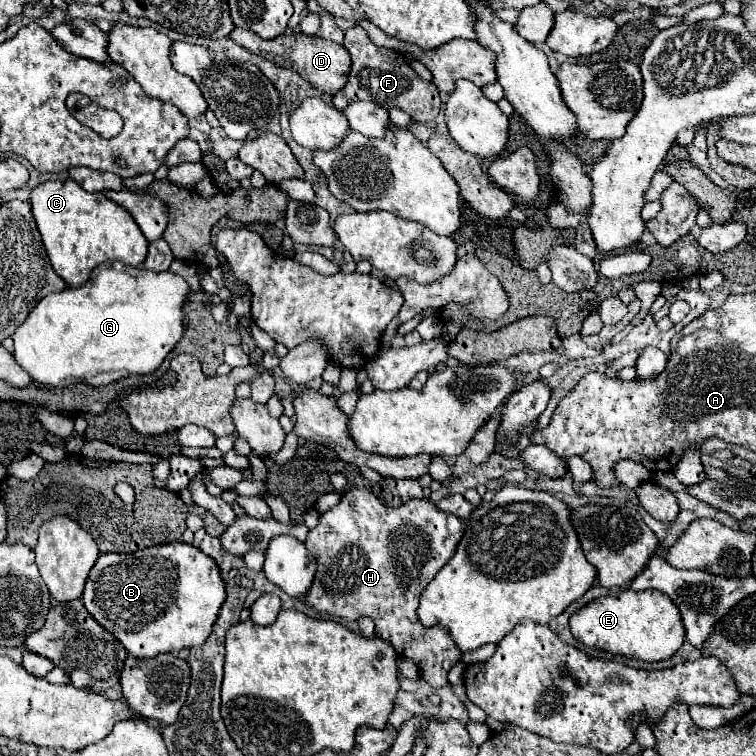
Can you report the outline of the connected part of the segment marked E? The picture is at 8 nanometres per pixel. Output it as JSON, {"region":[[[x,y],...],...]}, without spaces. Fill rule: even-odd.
{"region":[[[623,589],[615,597],[597,597],[585,607],[581,607],[577,613],[571,615],[571,633],[577,641],[581,641],[587,647],[597,647],[599,651],[607,651],[613,655],[623,655],[631,659],[641,659],[641,661],[663,661],[669,659],[671,655],[677,653],[677,649],[685,641],[685,627],[681,621],[681,613],[675,607],[675,603],[661,591],[649,589],[649,591],[631,591]]]}

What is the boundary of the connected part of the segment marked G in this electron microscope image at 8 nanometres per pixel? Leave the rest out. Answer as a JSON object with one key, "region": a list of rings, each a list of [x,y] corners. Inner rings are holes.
{"region":[[[105,263],[93,269],[89,281],[81,287],[65,287],[59,293],[51,293],[29,317],[19,325],[13,335],[17,363],[39,383],[49,387],[67,387],[73,383],[109,385],[121,377],[133,373],[151,373],[169,355],[173,345],[183,333],[183,301],[189,293],[189,285],[183,277],[169,271],[155,273],[139,267],[117,263]]]}

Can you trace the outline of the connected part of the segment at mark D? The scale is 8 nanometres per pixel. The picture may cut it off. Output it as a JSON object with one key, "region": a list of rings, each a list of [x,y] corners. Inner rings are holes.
{"region":[[[235,27],[229,35],[235,43],[243,45],[245,49],[275,61],[279,65],[291,67],[295,69],[301,77],[305,77],[305,81],[309,81],[319,93],[327,93],[327,95],[335,95],[343,85],[347,85],[347,77],[349,77],[349,69],[351,69],[351,57],[347,53],[347,49],[343,45],[337,45],[333,41],[327,41],[323,37],[317,35],[279,35],[277,39],[261,39],[259,35],[255,35],[253,31],[247,29],[239,29]]]}

